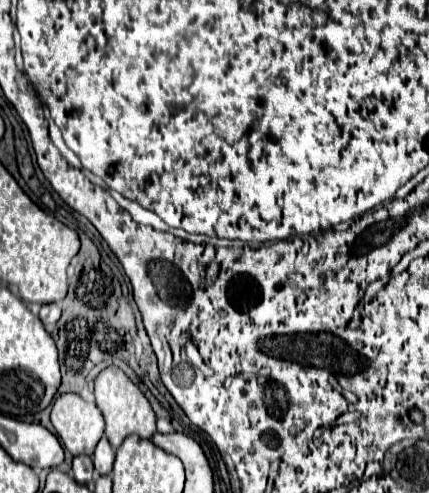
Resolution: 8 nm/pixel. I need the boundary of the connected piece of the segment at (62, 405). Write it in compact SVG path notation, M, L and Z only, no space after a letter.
M61 394L51 410L51 424L63 446L73 454L93 454L105 432L105 421L97 404L85 402L79 394Z

